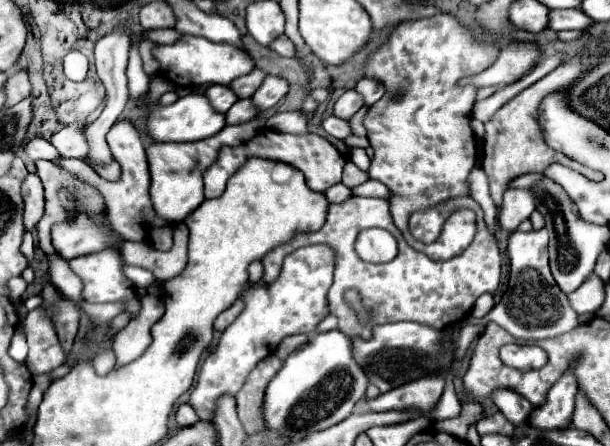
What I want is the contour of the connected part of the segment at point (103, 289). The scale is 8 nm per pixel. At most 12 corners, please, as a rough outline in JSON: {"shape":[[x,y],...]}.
{"shape":[[116,247],[68,265],[84,283],[88,303],[124,301],[140,313],[136,287]]}

